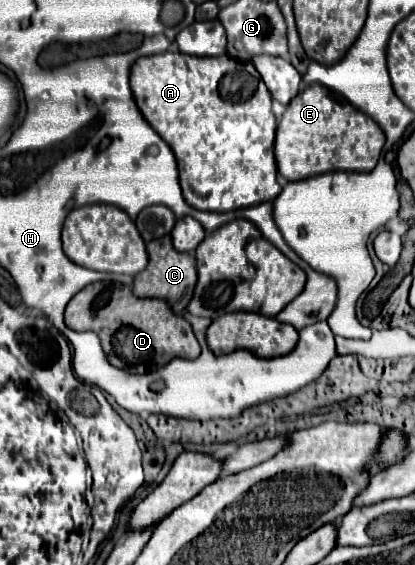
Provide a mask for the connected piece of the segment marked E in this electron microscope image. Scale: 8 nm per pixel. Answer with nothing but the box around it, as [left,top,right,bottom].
[274,84,384,180]

